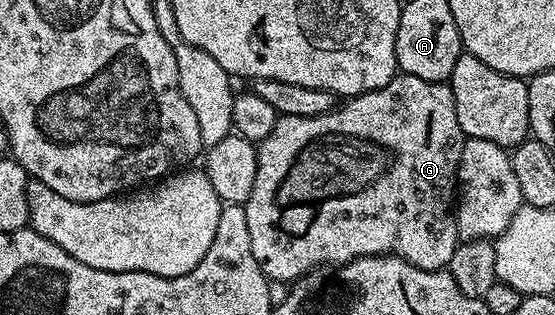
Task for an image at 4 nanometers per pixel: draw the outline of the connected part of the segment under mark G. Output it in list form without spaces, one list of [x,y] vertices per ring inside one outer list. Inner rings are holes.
[[[397,74],[384,88],[348,99],[344,104],[347,104],[344,108],[342,105],[320,116],[279,116],[269,138],[258,141],[257,178],[253,180],[253,194],[249,194],[245,205],[245,218],[249,218],[249,242],[253,245],[253,258],[257,258],[257,266],[261,266],[271,282],[294,282],[320,266],[348,264],[350,260],[362,256],[400,256],[421,270],[437,272],[446,269],[461,243],[456,224],[456,176],[465,139],[457,122],[457,110],[450,87],[443,82],[425,82],[425,78]]]

